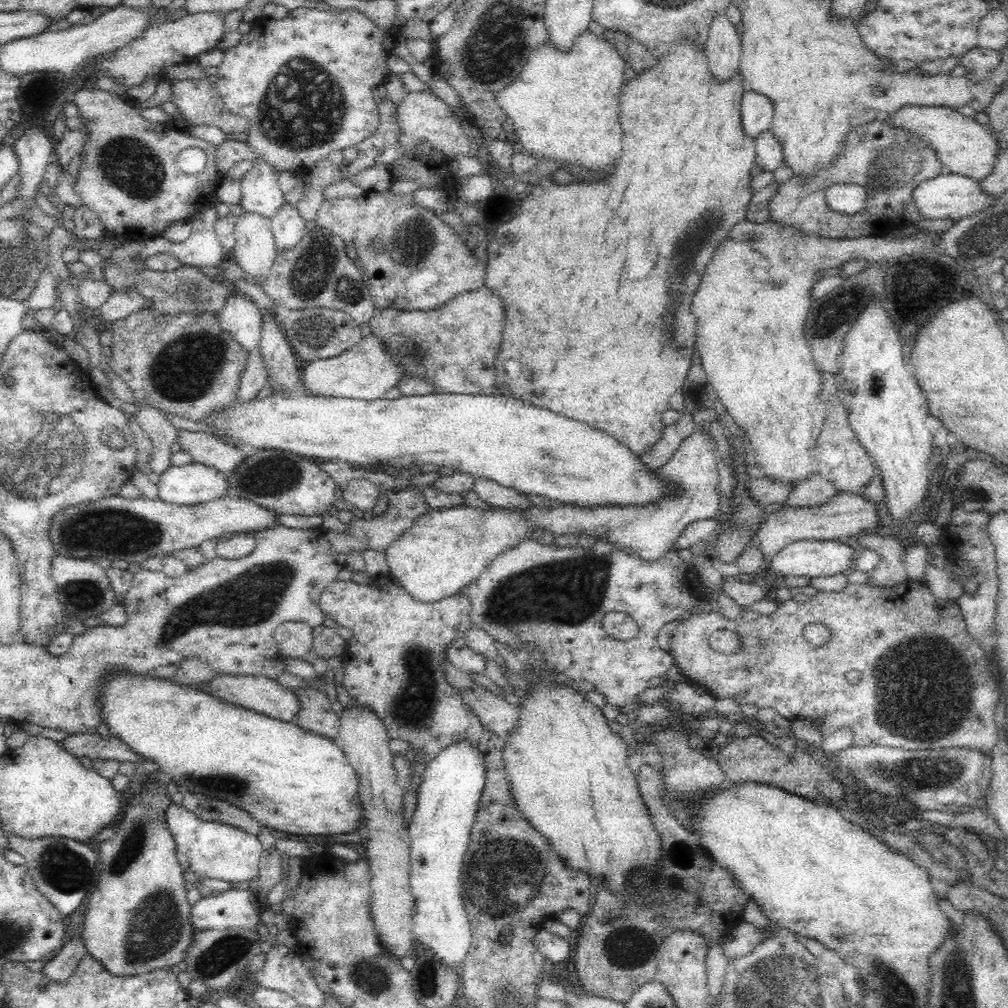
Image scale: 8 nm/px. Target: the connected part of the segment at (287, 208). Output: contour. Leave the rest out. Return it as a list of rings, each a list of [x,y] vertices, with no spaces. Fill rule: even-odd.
[[[286,201],[271,218],[273,234],[278,255],[294,248],[306,234],[306,221],[300,216],[297,207]]]

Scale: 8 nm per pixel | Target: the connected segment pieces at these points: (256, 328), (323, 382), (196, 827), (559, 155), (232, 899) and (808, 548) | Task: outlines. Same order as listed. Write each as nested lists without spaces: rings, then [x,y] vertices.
[[[232,295],[219,315],[220,328],[230,332],[245,354],[252,354],[259,346],[263,325],[263,311],[246,295]]]
[[[370,333],[361,338],[356,346],[352,346],[340,356],[308,361],[303,369],[304,380],[300,386],[308,394],[314,396],[339,396],[358,400],[376,400],[390,388],[394,388],[404,376],[403,368],[396,366],[387,353],[385,344],[379,336]]]
[[[173,802],[166,809],[165,822],[172,833],[177,850],[186,856],[194,874],[230,883],[249,881],[258,876],[263,847],[256,836],[228,824],[204,821],[184,806]]]
[[[588,29],[584,30],[583,34],[580,34],[576,38],[575,44],[568,52],[562,52],[546,42],[542,47],[534,50],[530,56],[528,56],[528,62],[522,68],[522,72],[514,78],[514,82],[506,88],[502,88],[497,94],[497,101],[500,109],[504,111],[508,121],[514,126],[513,138],[517,142],[520,142],[522,151],[535,155],[537,158],[552,158],[564,166],[570,166],[570,164],[578,164],[578,166],[584,166],[588,170],[606,170],[610,168],[612,164],[618,162],[620,158],[620,152],[622,152],[622,126],[620,126],[620,108],[618,106],[618,94],[620,94],[620,86],[625,82],[624,80],[624,59],[620,56],[620,53],[616,50],[616,47],[612,43],[606,41],[604,36],[596,36],[589,32]]]
[[[229,890],[216,892],[210,897],[200,897],[191,905],[191,925],[195,931],[246,928],[259,930],[260,913],[252,903],[252,890]]]
[[[796,540],[770,558],[771,570],[782,576],[832,576],[846,570],[857,547],[837,540]]]

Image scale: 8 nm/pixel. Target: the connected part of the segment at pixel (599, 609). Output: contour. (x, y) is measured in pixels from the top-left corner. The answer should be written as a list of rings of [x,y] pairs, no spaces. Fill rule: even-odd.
[[[533,538],[522,540],[522,542],[516,544],[514,548],[510,548],[510,550],[506,550],[504,554],[496,556],[496,559],[492,560],[492,562],[486,566],[486,570],[469,585],[470,592],[468,596],[471,601],[472,624],[484,629],[494,640],[507,644],[512,651],[515,651],[516,648],[520,648],[520,646],[531,646],[531,648],[539,650],[539,652],[543,654],[543,668],[565,674],[570,680],[590,682],[590,684],[594,685],[593,690],[603,693],[608,704],[622,707],[626,710],[634,703],[636,696],[642,694],[642,692],[648,688],[648,682],[650,682],[652,678],[659,676],[666,679],[668,670],[670,670],[670,667],[673,665],[673,656],[668,651],[662,650],[656,641],[656,635],[664,624],[684,616],[686,617],[688,610],[695,605],[699,605],[702,608],[707,607],[707,609],[716,612],[719,612],[718,610],[720,609],[720,612],[725,614],[728,620],[738,620],[743,614],[740,605],[736,604],[730,597],[724,595],[724,591],[722,591],[723,576],[713,567],[706,553],[703,555],[695,555],[689,563],[684,563],[684,561],[681,561],[678,557],[677,551],[678,549],[673,547],[672,550],[668,550],[662,558],[658,558],[658,560],[654,560],[654,562],[648,562],[647,560],[642,560],[637,554],[628,554],[625,550],[618,550],[605,538],[598,538],[592,548],[583,548],[579,544],[577,547],[556,547],[555,544],[542,545]],[[616,611],[625,612],[636,621],[639,628],[636,636],[625,641],[620,641],[617,638],[612,638],[605,632],[601,625],[602,617],[604,614],[608,614],[608,612]]]

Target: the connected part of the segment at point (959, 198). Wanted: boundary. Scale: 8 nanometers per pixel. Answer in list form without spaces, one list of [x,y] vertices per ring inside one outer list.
[[[947,172],[917,184],[911,192],[911,197],[922,219],[942,220],[943,218],[950,218],[953,221],[979,213],[992,206],[997,200],[996,196],[988,196],[981,189],[979,181],[969,176],[962,176],[960,173]]]

